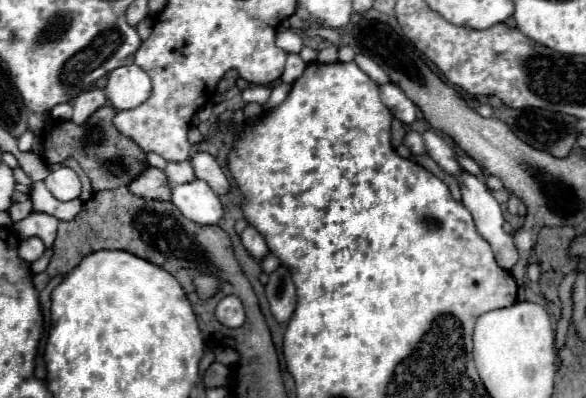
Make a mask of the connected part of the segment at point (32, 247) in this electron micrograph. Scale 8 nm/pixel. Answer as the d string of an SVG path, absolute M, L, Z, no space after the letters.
M27 238L19 242L19 258L23 258L23 262L27 264L35 262L43 252L45 252L45 246L39 238Z

